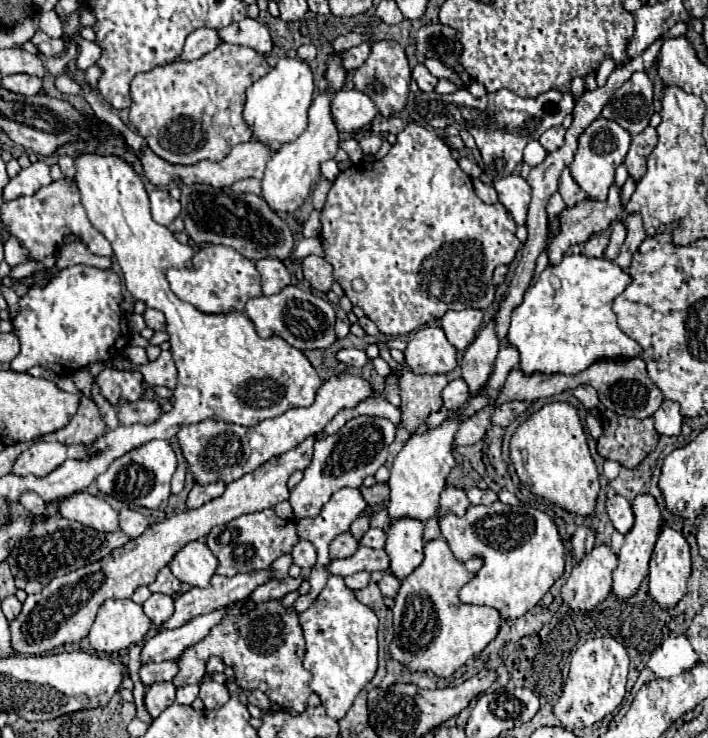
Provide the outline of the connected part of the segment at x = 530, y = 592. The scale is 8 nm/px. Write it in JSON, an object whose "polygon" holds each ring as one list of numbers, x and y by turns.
{"polygon":[[496,500,490,506,468,506,464,516,446,512,438,522,442,536,458,560,472,556,484,558,484,566,476,578,460,590,460,600,466,604,492,606,506,620,520,618,534,608,564,572,564,542,556,522,540,508,528,504,508,506]]}

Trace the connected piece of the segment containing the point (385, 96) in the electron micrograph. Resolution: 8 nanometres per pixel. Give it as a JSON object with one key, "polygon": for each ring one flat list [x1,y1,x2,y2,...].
{"polygon":[[382,40,382,42,372,44,370,58,356,70,352,82,354,82,356,90,372,96,372,100,382,116,390,116,390,114,396,114,404,108,404,104,408,100,410,76,412,76,412,70,408,66,408,58,404,54,404,48,398,42]]}

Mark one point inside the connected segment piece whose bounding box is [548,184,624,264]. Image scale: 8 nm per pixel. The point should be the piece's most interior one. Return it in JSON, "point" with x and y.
{"point":[589,217]}

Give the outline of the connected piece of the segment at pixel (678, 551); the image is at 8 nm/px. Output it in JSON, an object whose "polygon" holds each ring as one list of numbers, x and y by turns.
{"polygon":[[664,526,652,560,650,560,650,592,658,604,670,608,678,604,686,592,686,582,690,578,690,546,686,538]]}

